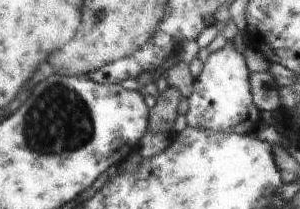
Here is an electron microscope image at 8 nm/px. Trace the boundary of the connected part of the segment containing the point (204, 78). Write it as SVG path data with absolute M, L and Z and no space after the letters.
M227 41L222 49L209 54L201 74L193 82L191 95L187 98L189 109L186 120L189 127L247 135L261 126L260 111L253 103L250 90L251 72L247 69L243 53L233 41Z

